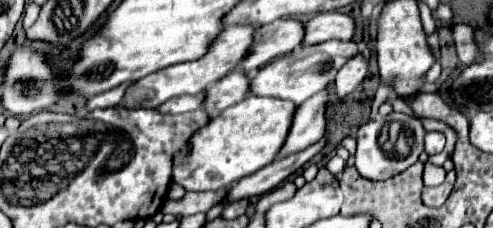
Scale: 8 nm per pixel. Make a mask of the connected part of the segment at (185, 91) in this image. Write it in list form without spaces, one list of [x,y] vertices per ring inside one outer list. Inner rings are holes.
[[[243,25],[223,27],[219,31],[219,35],[213,39],[213,43],[209,45],[209,51],[201,59],[165,67],[157,73],[151,73],[147,77],[131,83],[121,99],[121,105],[125,105],[125,109],[155,109],[157,105],[165,103],[171,97],[197,95],[197,93],[205,91],[209,85],[213,85],[213,81],[219,81],[221,77],[225,77],[225,73],[233,71],[239,65],[239,61],[249,53],[251,33],[253,33],[253,27],[243,27]]]

